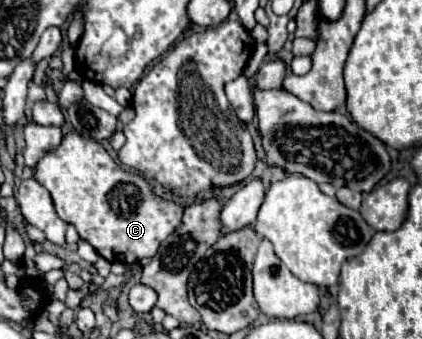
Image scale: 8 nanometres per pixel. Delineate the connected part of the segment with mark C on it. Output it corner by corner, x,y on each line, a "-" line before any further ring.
80,133
64,135
62,143
36,163
34,179
50,191
58,217
74,225
78,235
110,263
154,257
160,243
178,227
184,211
172,201
158,199
148,181
118,167
98,141
84,139

